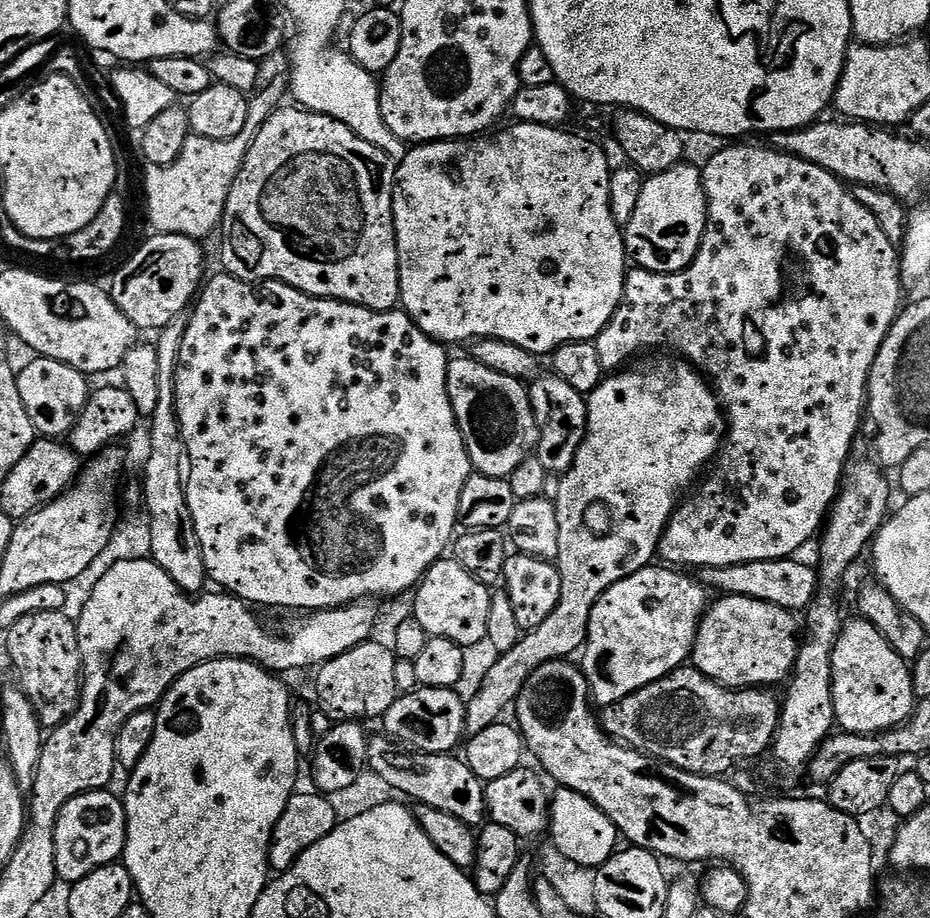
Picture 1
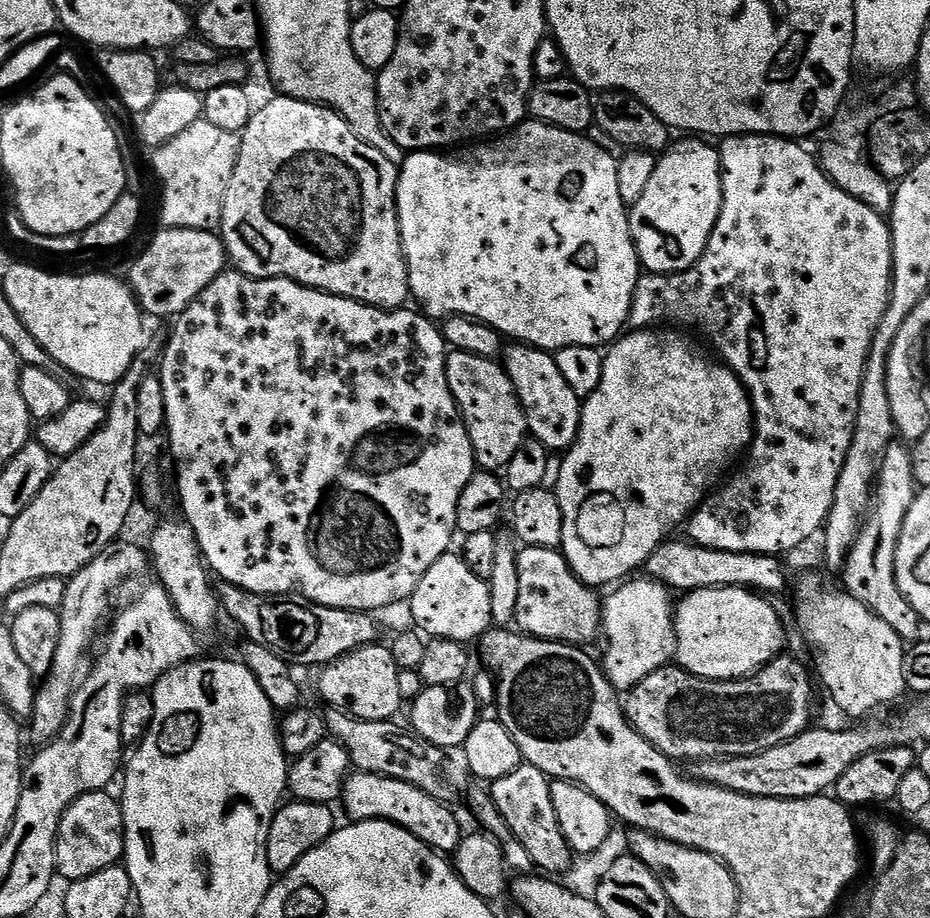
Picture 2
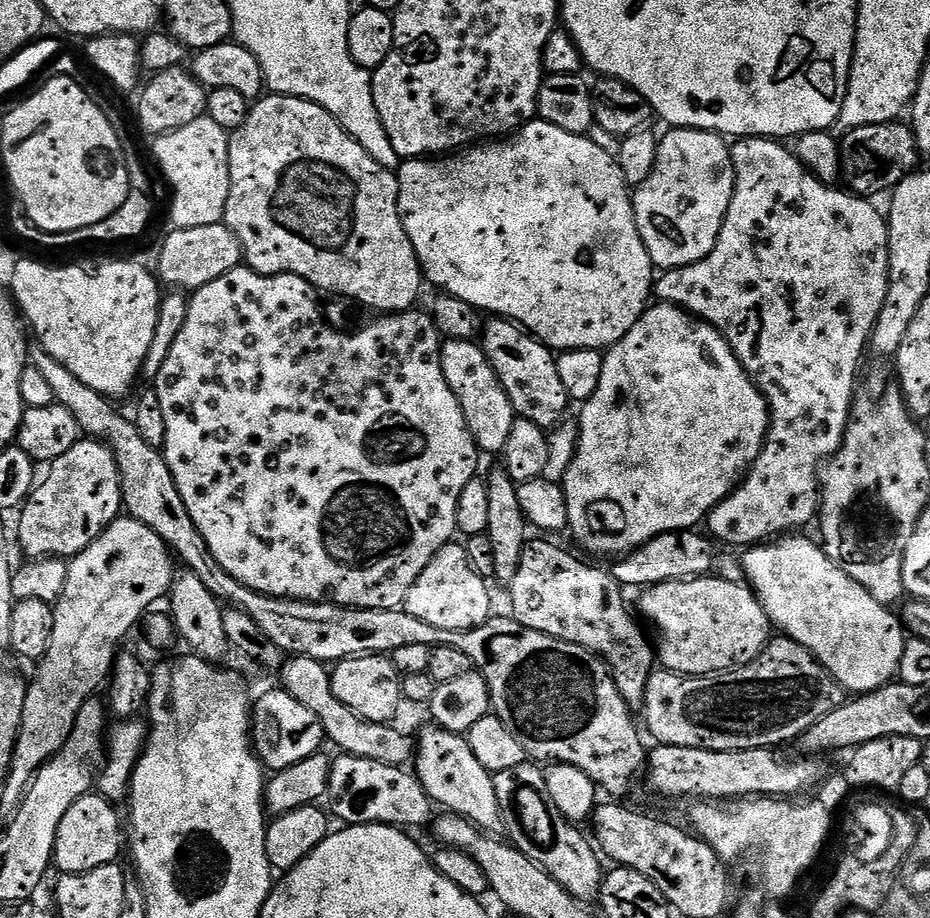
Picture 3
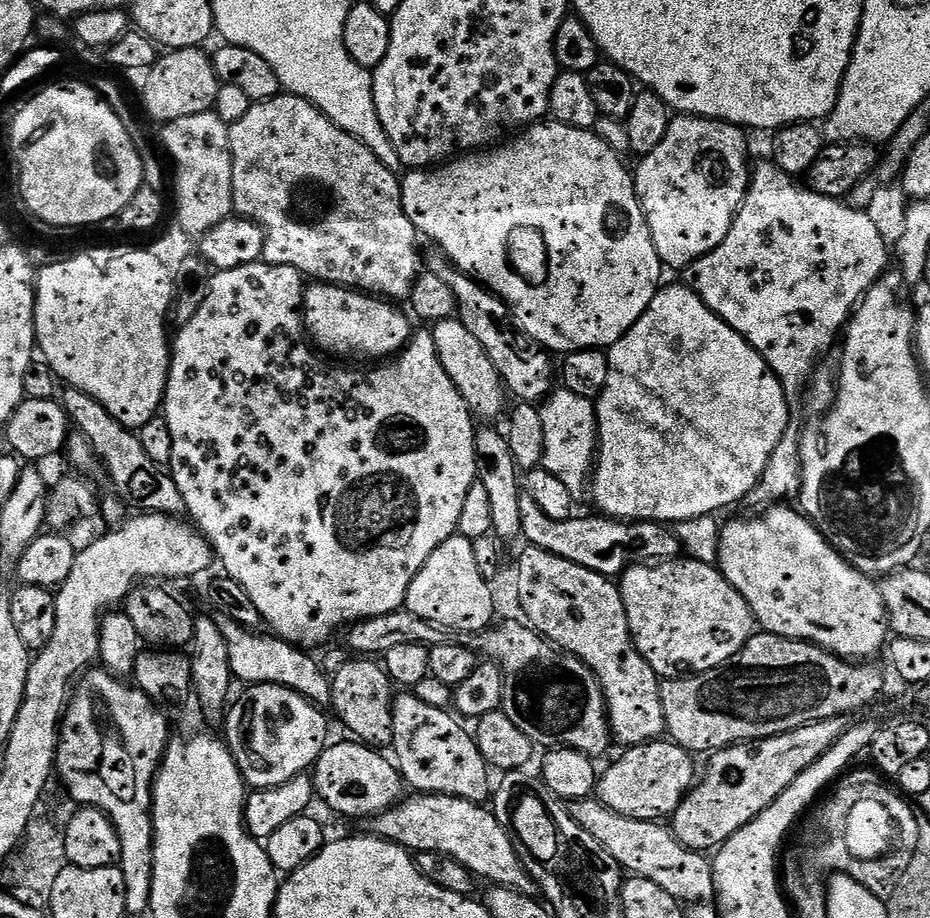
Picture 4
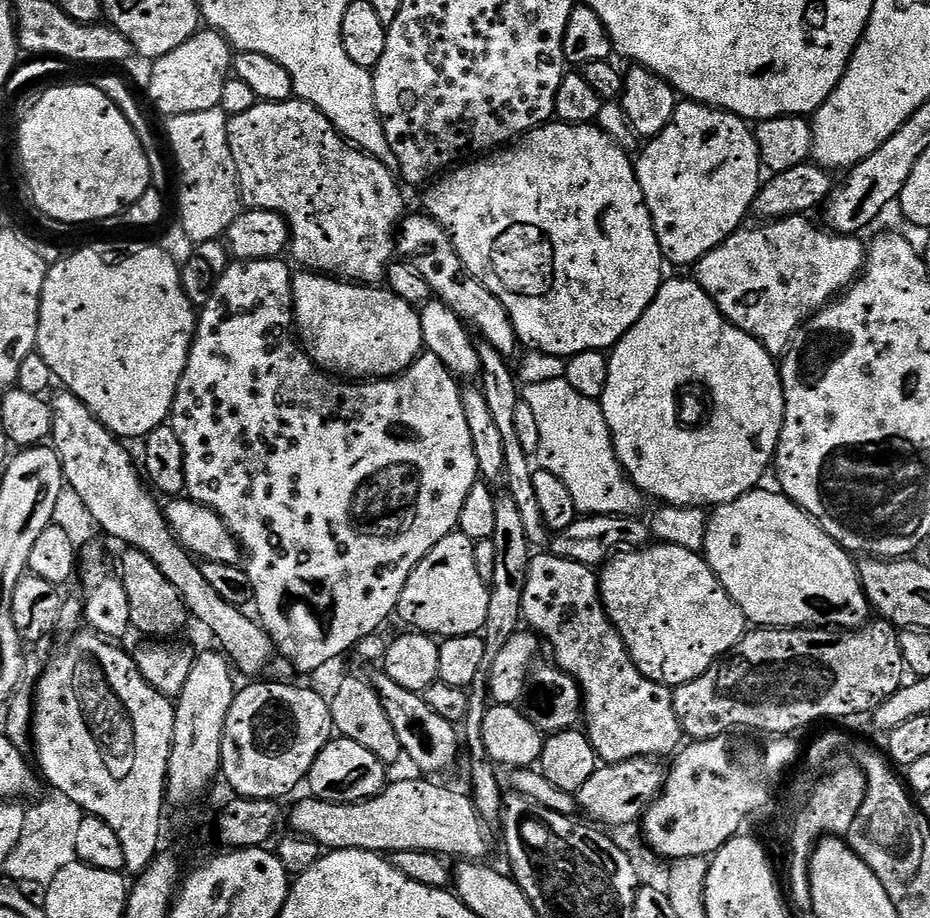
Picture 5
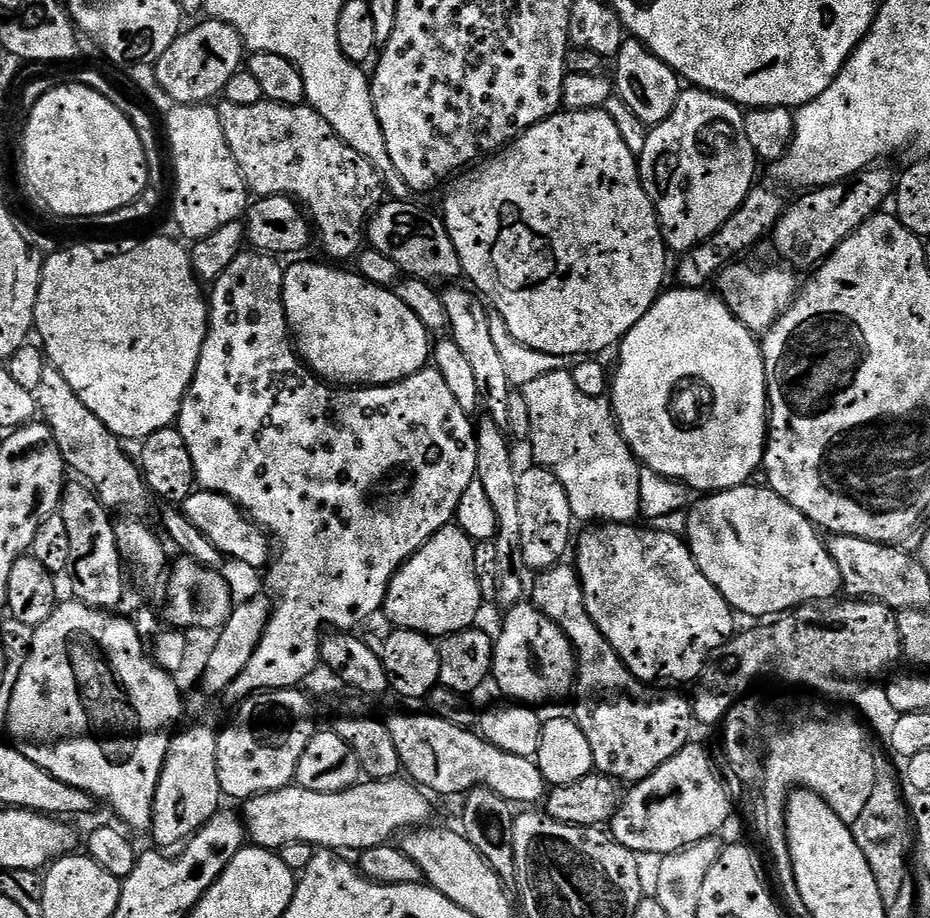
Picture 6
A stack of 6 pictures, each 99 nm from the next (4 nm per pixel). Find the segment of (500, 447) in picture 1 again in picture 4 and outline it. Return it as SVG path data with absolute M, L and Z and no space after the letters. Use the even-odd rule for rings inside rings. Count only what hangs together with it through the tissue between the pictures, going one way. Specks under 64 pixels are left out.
M460 319L440 320L431 325L432 337L434 338L434 350L438 350L438 362L442 362L442 370L450 374L450 382L462 394L462 398L471 408L473 417L480 422L496 422L496 419L505 411L504 396L506 389L501 380L498 370L494 370L494 362L490 362L490 354L482 350L478 338L466 330L466 326Z

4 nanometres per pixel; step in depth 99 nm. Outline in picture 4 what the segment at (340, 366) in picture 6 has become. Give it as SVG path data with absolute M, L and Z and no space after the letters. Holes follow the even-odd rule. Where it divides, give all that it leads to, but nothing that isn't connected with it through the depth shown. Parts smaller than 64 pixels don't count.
M312 282L304 290L304 327L307 335L316 339L315 347L321 353L329 352L324 353L329 357L369 356L372 362L376 362L381 358L395 357L414 335L413 321L391 306L396 307L387 299L371 294L342 288L338 284Z

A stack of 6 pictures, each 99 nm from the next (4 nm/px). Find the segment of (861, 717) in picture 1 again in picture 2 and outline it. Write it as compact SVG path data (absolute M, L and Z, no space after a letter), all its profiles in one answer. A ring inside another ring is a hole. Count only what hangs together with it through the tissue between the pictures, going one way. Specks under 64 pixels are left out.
M816 576L802 577L800 580L800 585L798 585L796 588L796 620L798 623L800 623L800 632L802 635L804 635L805 642L808 643L810 647L812 647L812 656L814 659L816 659L816 672L817 673L815 672L815 675L818 677L818 680L819 680L818 675L820 675L820 680L822 683L825 684L826 687L828 687L828 692L830 695L832 695L833 702L836 703L837 706L840 707L841 710L844 711L845 714L848 716L866 716L862 718L868 718L868 717L871 717L871 716L868 716L871 714L871 712L876 712L879 710L879 708L884 708L887 706L887 704L894 703L895 700L898 699L900 695L902 694L905 695L906 689L904 686L904 654L906 651L906 644L905 644L905 641L900 639L900 636L898 634L894 634L894 630L890 630L890 626L886 626L886 622L882 622L882 618L878 618L878 614L874 614L873 612L871 612L871 610L866 605L864 605L862 602L858 600L858 598L849 594L849 592L845 592L841 590L839 587L836 587L836 588L824 588L823 582L820 581L819 578Z

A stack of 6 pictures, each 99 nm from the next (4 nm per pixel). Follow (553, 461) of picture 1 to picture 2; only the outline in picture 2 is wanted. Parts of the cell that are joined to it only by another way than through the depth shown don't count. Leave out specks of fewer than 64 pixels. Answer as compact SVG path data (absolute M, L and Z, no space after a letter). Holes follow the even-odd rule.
M512 342L503 349L502 363L510 382L514 382L518 402L522 402L531 439L542 442L542 446L546 446L549 453L567 453L580 429L582 401L578 394L574 394L574 390L570 390L566 378L562 378L555 355L542 348Z

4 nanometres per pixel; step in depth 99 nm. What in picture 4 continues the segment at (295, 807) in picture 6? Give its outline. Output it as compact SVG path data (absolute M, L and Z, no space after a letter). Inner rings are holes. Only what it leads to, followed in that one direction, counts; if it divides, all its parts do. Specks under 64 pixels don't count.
M412 794L409 800L408 797L401 799L393 808L371 817L370 832L400 844L413 854L436 852L452 856L471 870L473 877L489 880L489 885L531 893L534 888L532 879L514 850L514 842L510 842L508 830L498 822L495 811L488 809L487 812L484 807L483 803L453 796Z

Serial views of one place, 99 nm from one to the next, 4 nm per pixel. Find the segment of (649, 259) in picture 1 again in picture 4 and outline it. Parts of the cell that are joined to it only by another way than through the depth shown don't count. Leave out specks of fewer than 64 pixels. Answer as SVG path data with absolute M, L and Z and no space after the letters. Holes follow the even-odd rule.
M683 114L673 115L670 126L666 130L666 138L662 138L662 142L658 142L658 146L654 146L654 150L650 150L648 156L643 157L639 161L640 165L634 168L634 179L636 181L636 197L640 200L640 205L644 211L646 222L650 226L650 234L654 242L654 250L658 250L658 258L661 265L677 270L683 270L689 264L694 263L698 258L702 258L706 254L713 252L718 245L726 238L726 234L732 229L732 223L736 221L736 216L740 212L741 206L744 205L744 199L748 193L748 181L750 179L750 163L748 164L748 140L745 129L740 128L736 124L727 124L721 120L707 120L701 116L685 116Z

